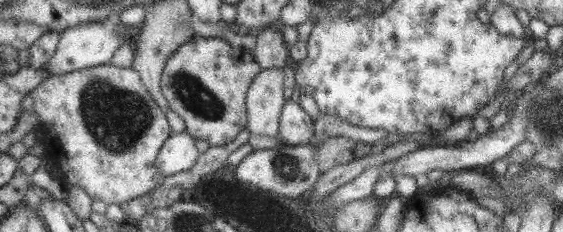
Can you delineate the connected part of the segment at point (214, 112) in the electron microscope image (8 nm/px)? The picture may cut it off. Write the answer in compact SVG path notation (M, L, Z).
M195 36L166 61L161 90L169 109L184 120L192 137L205 139L210 146L223 146L247 127L247 93L260 70L253 50L232 47L225 39Z

